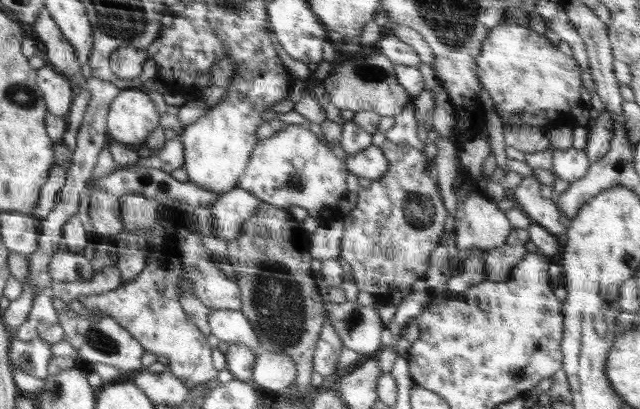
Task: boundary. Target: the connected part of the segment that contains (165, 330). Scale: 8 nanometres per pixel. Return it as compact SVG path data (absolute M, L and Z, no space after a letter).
M125 194L119 196L120 201L120 219L122 219L125 231L134 231L142 229L147 232L149 251L146 255L146 268L138 276L124 286L119 286L114 291L106 294L94 294L94 296L80 296L77 298L88 310L89 314L101 315L107 313L114 320L119 321L129 332L141 341L142 348L145 351L156 355L162 355L168 358L168 370L179 378L189 389L196 385L206 383L216 377L218 371L214 368L211 359L211 348L207 343L207 336L202 333L196 324L192 322L182 309L180 303L179 284L182 280L191 282L193 293L196 298L210 309L238 310L241 307L239 286L230 281L220 266L214 262L215 255L208 249L196 233L188 231L181 216L175 215L174 219L166 218L164 214L165 205L156 204L155 200L146 198L140 194Z

